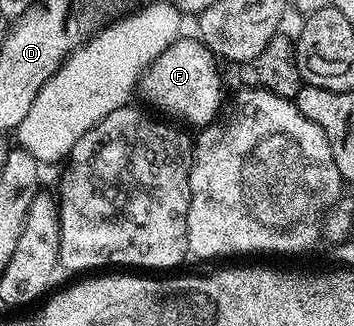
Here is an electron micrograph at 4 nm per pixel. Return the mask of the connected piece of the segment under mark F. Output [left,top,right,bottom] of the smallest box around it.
[139,35,226,126]

